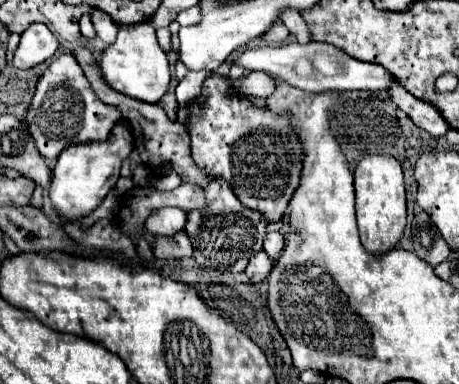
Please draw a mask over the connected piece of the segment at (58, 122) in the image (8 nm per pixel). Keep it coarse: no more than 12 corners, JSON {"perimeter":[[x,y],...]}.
{"perimeter":[[74,54],[54,58],[28,110],[40,154],[108,138],[120,110]]}

